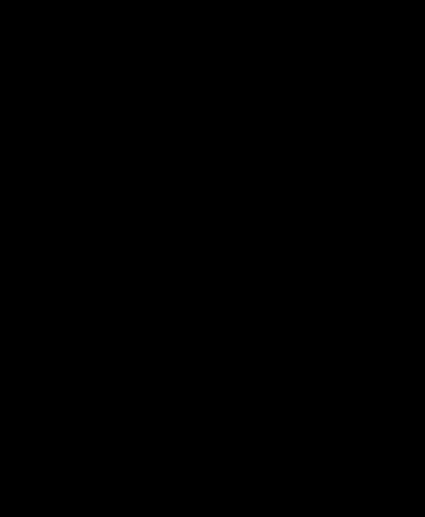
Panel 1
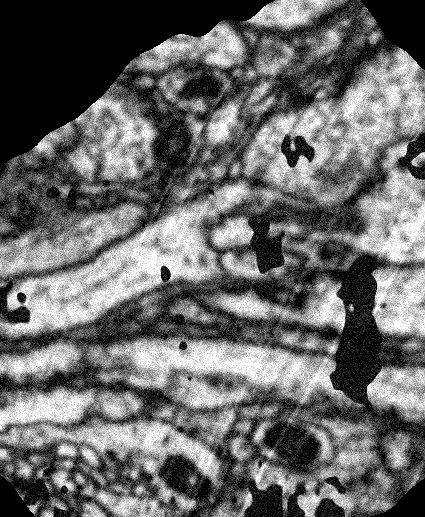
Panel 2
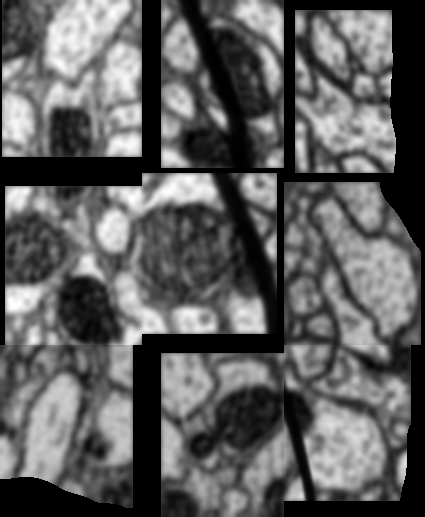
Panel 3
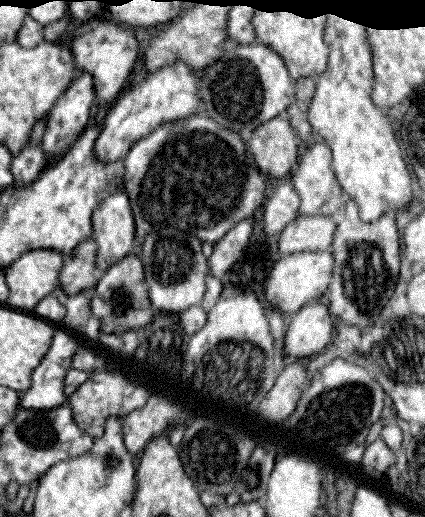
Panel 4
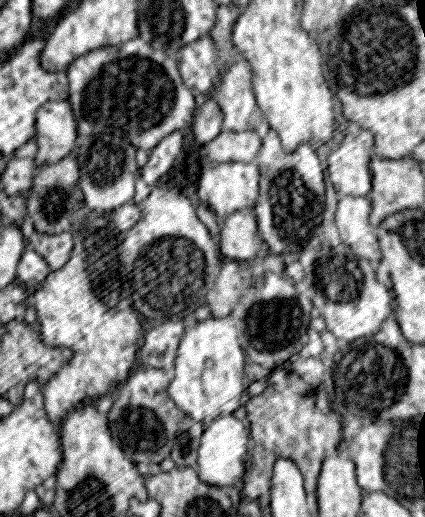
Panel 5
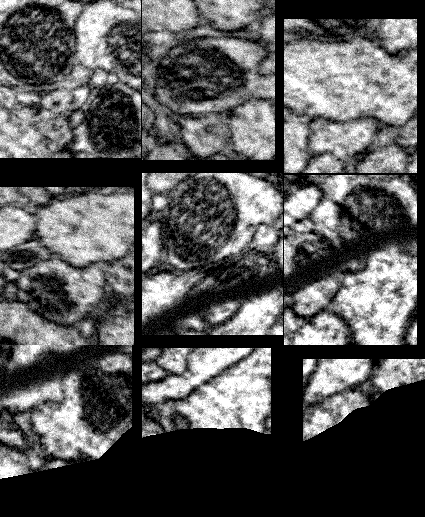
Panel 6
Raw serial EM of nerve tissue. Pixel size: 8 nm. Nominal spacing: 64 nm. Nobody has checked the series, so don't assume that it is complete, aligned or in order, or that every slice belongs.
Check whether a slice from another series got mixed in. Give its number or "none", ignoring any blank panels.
2

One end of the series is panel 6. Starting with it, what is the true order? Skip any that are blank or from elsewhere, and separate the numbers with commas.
6, 5, 4, 3

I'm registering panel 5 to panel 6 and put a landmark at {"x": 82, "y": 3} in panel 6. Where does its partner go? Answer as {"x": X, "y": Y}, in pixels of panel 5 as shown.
{"x": 395, "y": 321}

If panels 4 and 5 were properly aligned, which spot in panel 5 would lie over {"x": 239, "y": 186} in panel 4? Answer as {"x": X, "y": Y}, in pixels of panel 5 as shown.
{"x": 168, "y": 103}

